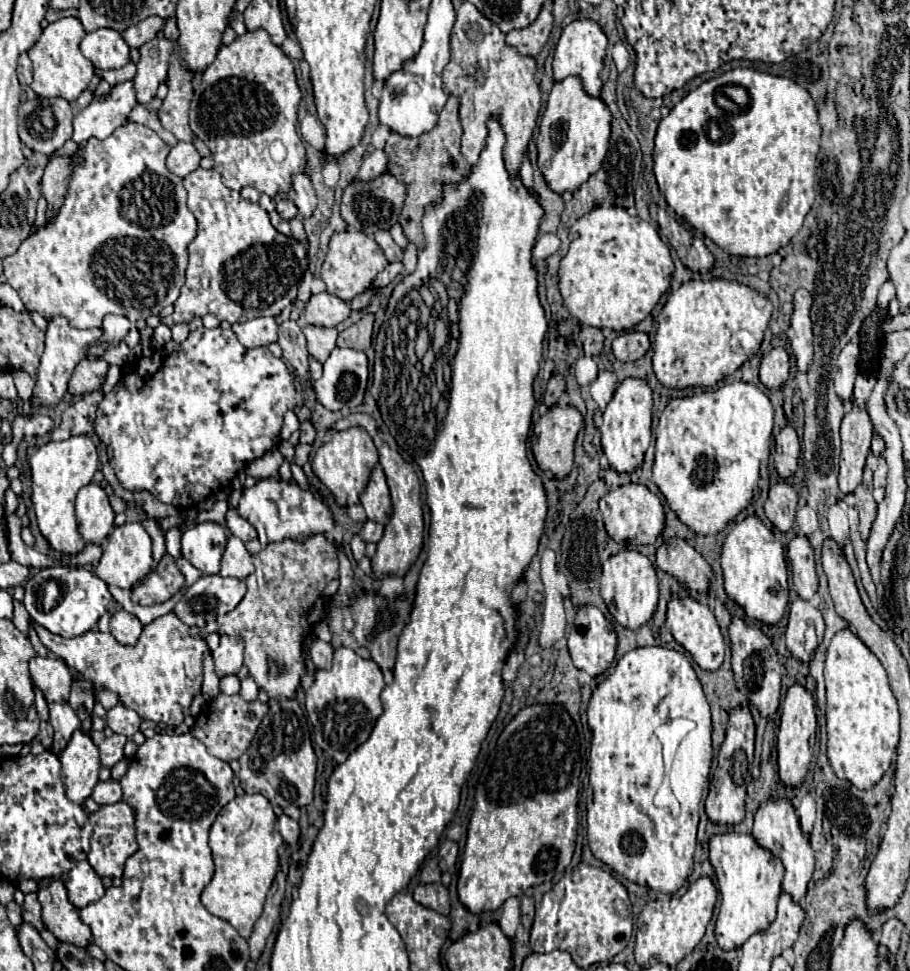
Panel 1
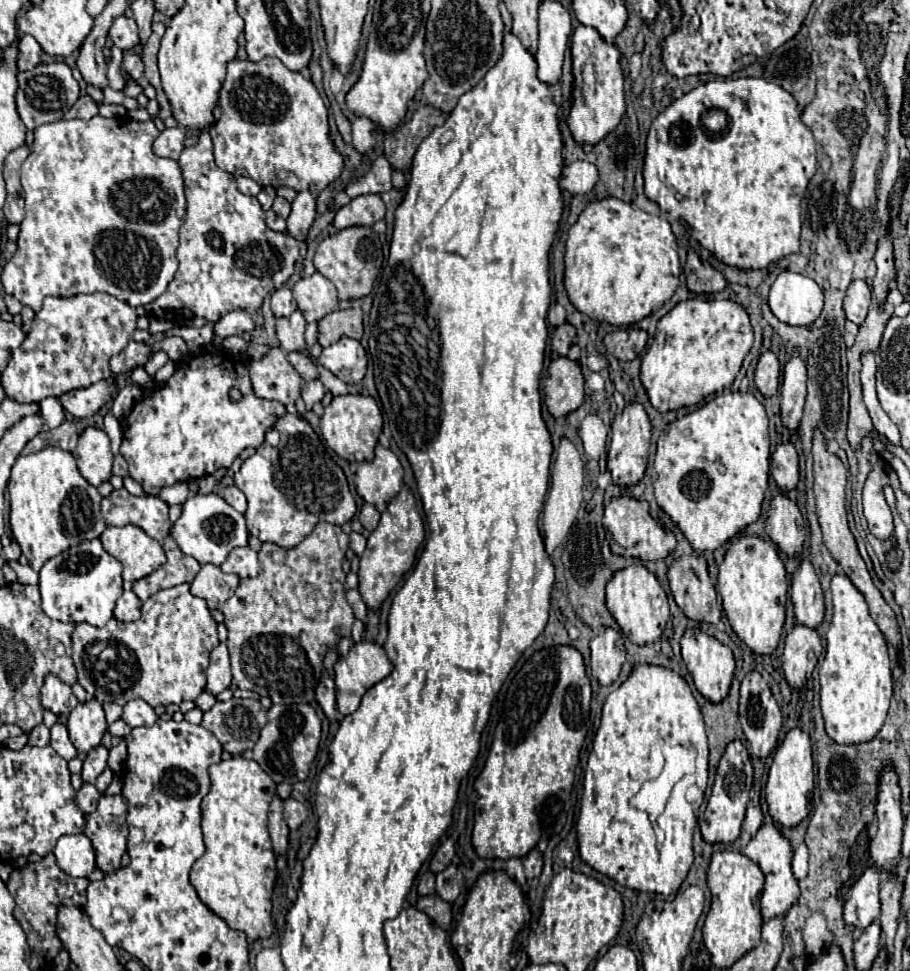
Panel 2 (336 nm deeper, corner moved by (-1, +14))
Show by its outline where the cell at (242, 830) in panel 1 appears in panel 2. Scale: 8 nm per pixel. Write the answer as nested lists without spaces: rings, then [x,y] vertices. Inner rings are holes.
[[[232,757],[210,767],[212,789],[202,799],[202,833],[206,853],[194,863],[190,883],[202,903],[232,929],[246,931],[248,939],[266,939],[272,933],[272,889],[276,857],[268,835],[268,807],[276,783],[252,759]]]

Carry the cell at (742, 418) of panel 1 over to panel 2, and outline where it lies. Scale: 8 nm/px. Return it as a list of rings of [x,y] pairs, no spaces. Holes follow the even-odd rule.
[[[726,391],[704,403],[700,409],[668,423],[658,439],[654,459],[654,495],[658,505],[686,535],[694,551],[722,547],[730,537],[754,523],[762,511],[762,499],[768,489],[770,471],[768,415],[754,393]]]

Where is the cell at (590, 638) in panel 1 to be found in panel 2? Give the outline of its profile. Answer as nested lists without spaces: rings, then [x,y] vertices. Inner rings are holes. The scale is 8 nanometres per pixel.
[[[606,627],[600,635],[590,641],[590,673],[600,681],[600,685],[610,685],[618,679],[622,663],[626,661],[624,639],[612,627]]]

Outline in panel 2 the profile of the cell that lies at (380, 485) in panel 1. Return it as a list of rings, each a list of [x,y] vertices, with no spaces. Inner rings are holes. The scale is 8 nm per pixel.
[[[376,445],[376,457],[372,461],[362,461],[356,471],[356,491],[382,513],[402,489],[402,475],[398,457],[390,449]]]

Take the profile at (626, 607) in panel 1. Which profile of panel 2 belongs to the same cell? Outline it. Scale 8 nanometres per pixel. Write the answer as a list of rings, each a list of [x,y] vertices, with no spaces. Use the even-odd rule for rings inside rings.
[[[632,563],[612,575],[606,585],[606,605],[612,617],[618,621],[622,633],[636,645],[656,641],[668,621],[668,599],[666,593],[652,571],[648,571],[642,563]]]

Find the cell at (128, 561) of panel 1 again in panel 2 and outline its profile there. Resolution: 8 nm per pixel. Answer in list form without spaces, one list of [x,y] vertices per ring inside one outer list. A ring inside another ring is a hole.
[[[136,525],[108,527],[100,535],[100,541],[102,547],[122,563],[122,579],[126,583],[134,583],[166,563],[160,541],[152,539]]]

